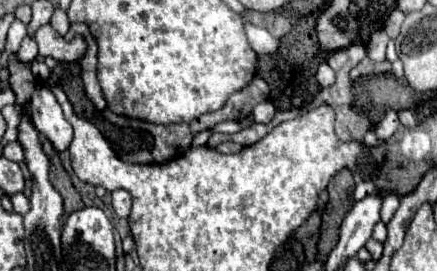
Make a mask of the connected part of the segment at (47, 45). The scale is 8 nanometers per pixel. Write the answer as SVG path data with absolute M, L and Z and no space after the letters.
M44 24L36 30L34 34L36 42L38 42L38 50L40 56L52 56L58 62L78 62L82 60L82 56L86 54L86 38L84 36L76 36L72 42L66 42L50 24Z

